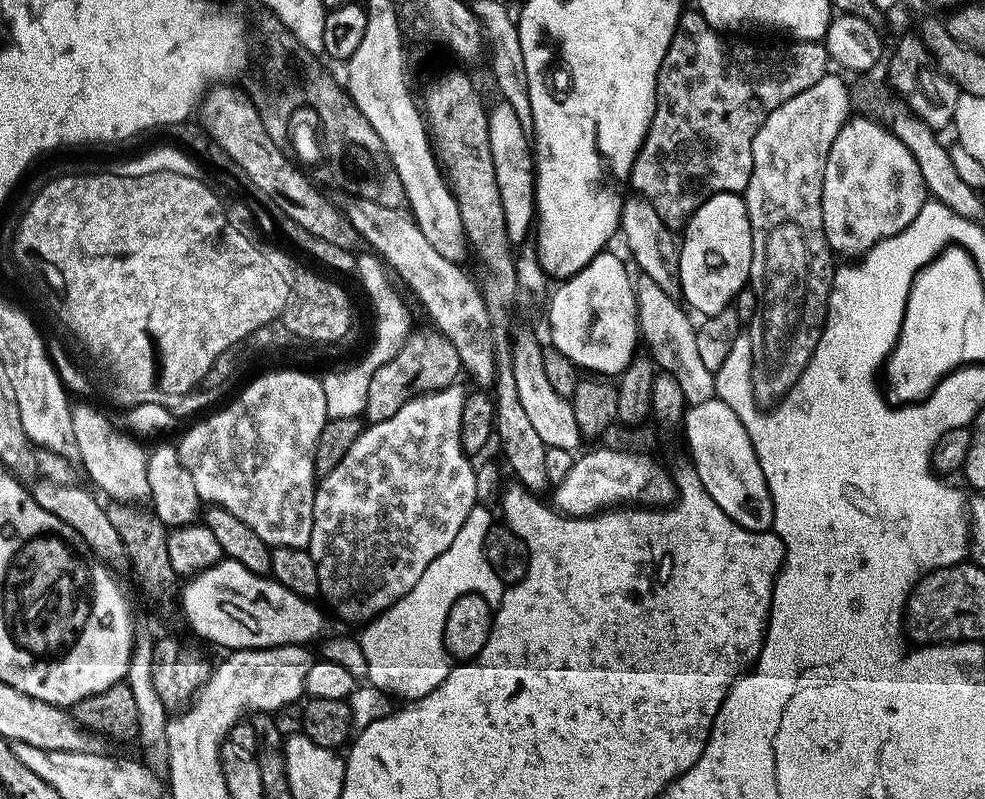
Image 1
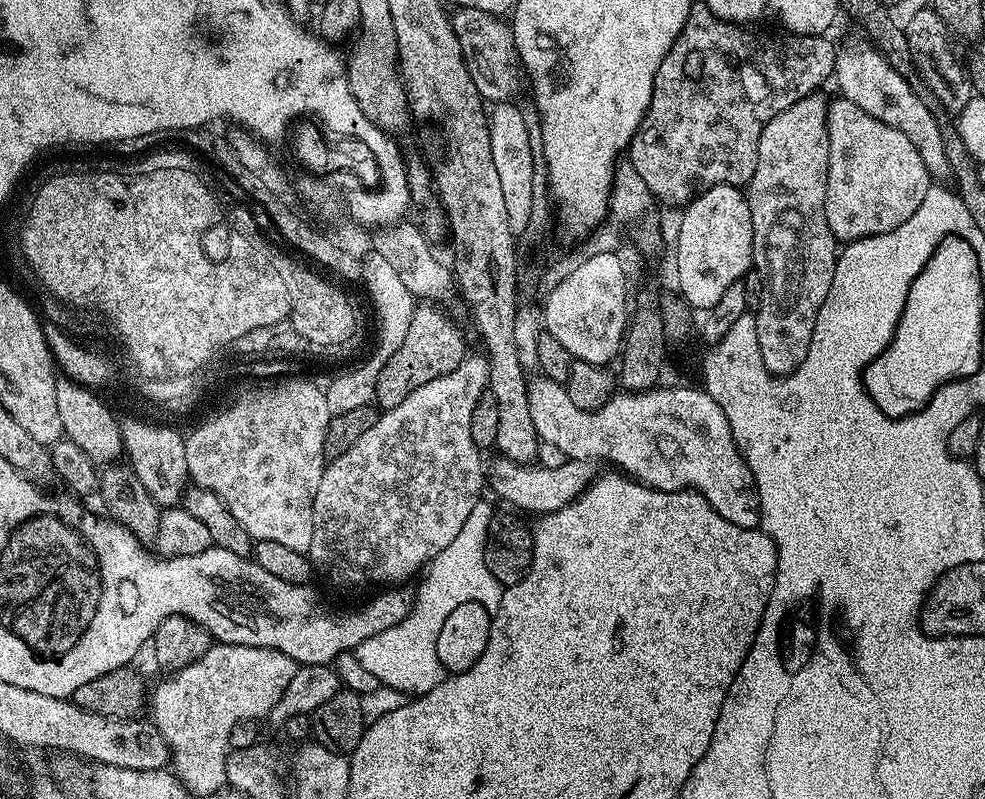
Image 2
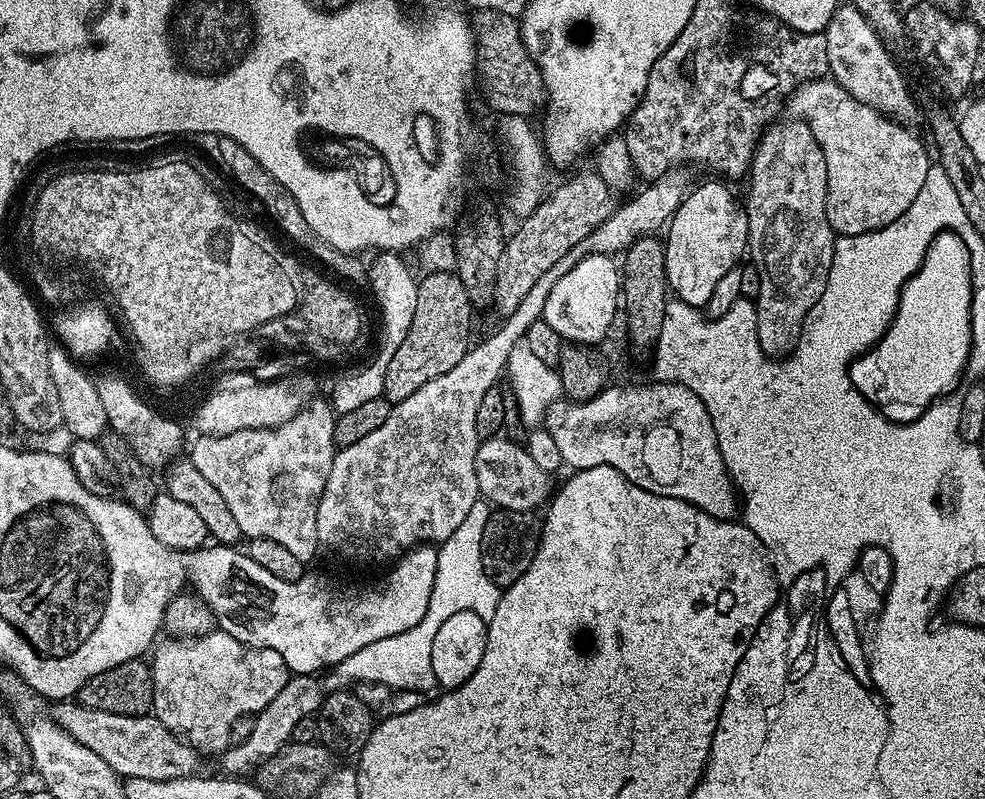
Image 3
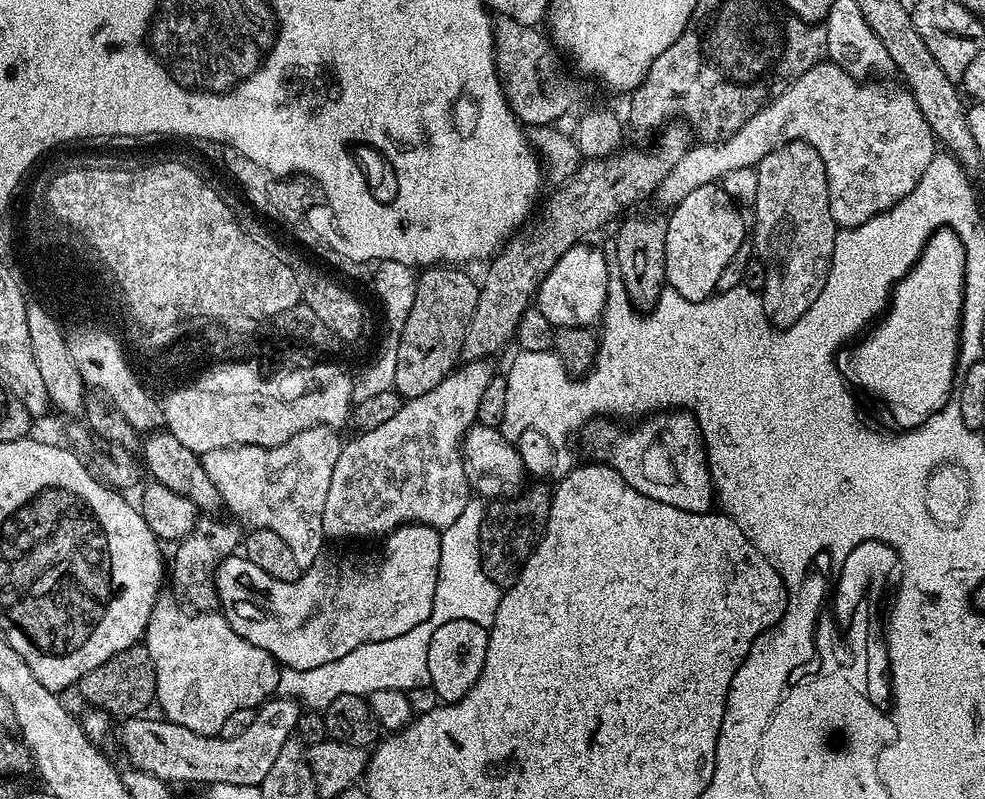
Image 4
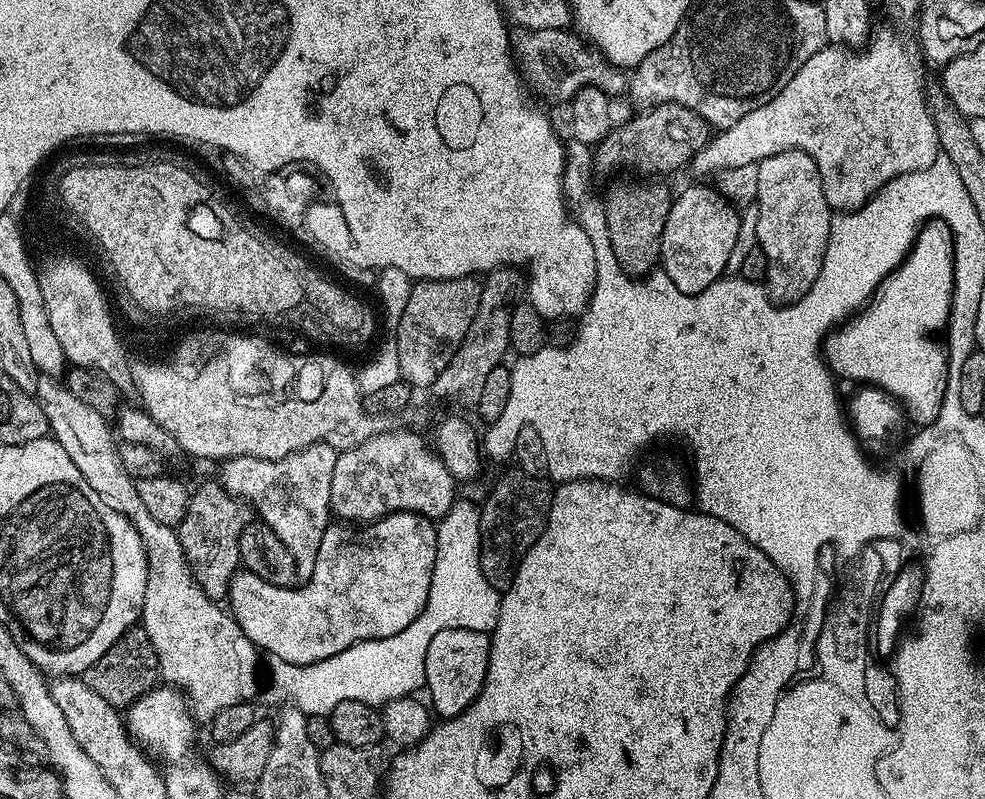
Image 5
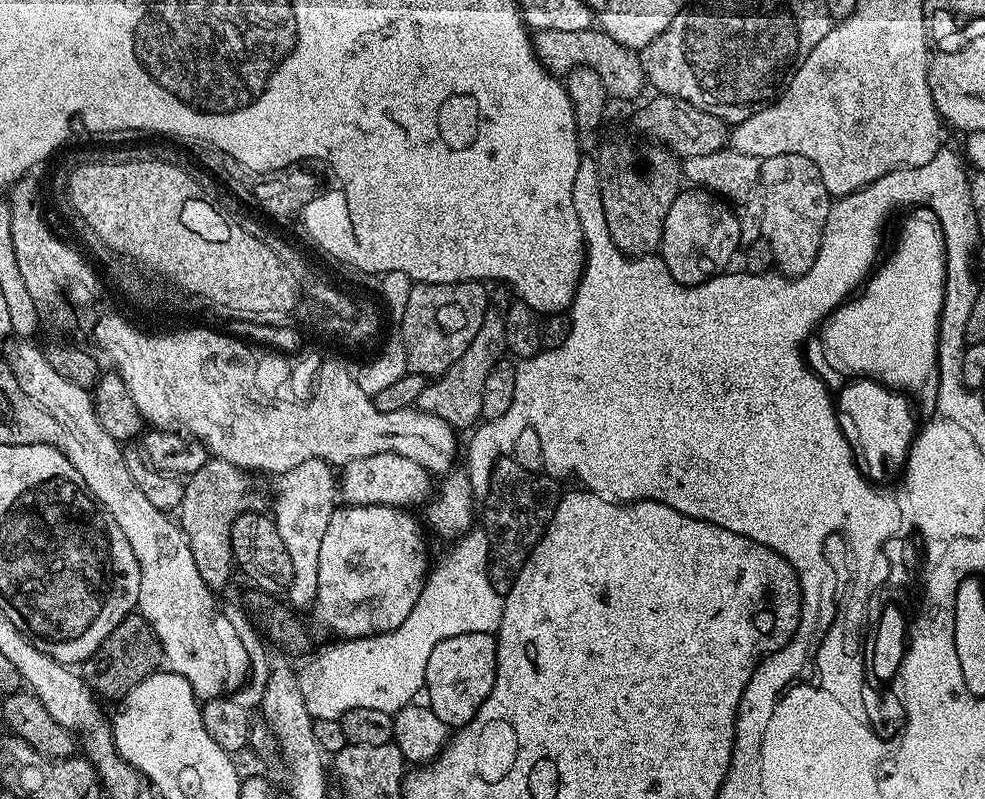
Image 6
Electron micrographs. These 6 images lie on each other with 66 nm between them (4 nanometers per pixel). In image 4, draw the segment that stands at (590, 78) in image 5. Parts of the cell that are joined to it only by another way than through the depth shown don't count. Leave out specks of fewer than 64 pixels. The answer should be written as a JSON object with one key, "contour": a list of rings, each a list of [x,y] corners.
{"contour":[[[502,15],[495,17],[492,29],[492,37],[496,47],[496,73],[500,79],[504,97],[508,99],[508,104],[517,120],[524,126],[555,125],[556,119],[566,115],[576,104],[576,84],[564,73],[564,68],[560,65],[561,53],[551,39],[543,31],[541,31],[542,33],[540,31],[539,27],[523,24],[514,18]]]}

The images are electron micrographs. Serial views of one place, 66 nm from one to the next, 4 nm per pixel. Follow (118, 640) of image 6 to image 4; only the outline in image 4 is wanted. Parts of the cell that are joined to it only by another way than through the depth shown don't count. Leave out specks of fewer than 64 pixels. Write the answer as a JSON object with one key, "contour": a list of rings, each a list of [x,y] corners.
{"contour":[[[139,643],[114,654],[114,658],[106,658],[106,662],[102,662],[102,666],[94,666],[94,670],[90,670],[90,674],[82,677],[78,691],[88,706],[101,712],[107,712],[112,718],[116,718],[116,716],[127,718],[147,713],[147,708],[153,707],[156,699],[156,667],[150,658],[148,649],[144,647],[143,643]]]}

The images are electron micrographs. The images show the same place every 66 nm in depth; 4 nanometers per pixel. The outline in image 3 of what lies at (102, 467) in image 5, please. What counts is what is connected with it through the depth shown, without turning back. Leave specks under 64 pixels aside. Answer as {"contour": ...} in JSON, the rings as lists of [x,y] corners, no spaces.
{"contour":[[[213,630],[204,636],[165,638],[155,645],[152,669],[152,712],[175,736],[181,736],[199,753],[220,754],[231,745],[230,726],[243,716],[256,716],[286,686],[290,673],[282,654],[273,648],[252,648],[229,632]]]}

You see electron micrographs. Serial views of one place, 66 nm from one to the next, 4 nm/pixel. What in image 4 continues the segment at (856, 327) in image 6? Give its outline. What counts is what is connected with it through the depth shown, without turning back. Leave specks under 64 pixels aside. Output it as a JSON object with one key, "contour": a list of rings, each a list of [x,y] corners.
{"contour":[[[940,228],[926,242],[926,246],[922,250],[919,260],[916,265],[904,275],[904,277],[893,287],[893,293],[890,297],[889,307],[881,320],[857,342],[849,342],[846,344],[844,356],[840,360],[842,370],[856,382],[862,382],[870,388],[876,388],[876,392],[884,392],[884,396],[892,402],[904,404],[910,410],[918,410],[918,400],[929,400],[935,402],[940,398],[946,398],[948,392],[958,392],[958,369],[954,367],[954,362],[962,362],[958,355],[959,335],[962,331],[962,317],[964,314],[964,263],[966,262],[966,254],[964,253],[964,244],[958,238],[958,234],[952,228]]]}

